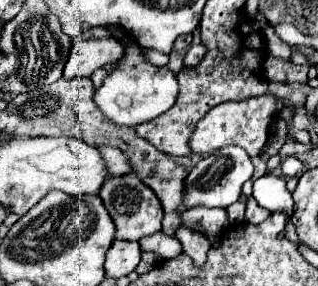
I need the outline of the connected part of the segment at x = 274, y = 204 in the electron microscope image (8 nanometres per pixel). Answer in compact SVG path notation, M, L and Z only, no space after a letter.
M271 173L259 177L253 181L253 197L257 199L257 203L269 211L279 211L279 213L287 213L287 225L285 225L285 237L291 243L297 243L297 233L293 227L293 209L295 209L295 201L293 201L293 193L287 189L285 179L275 177Z

